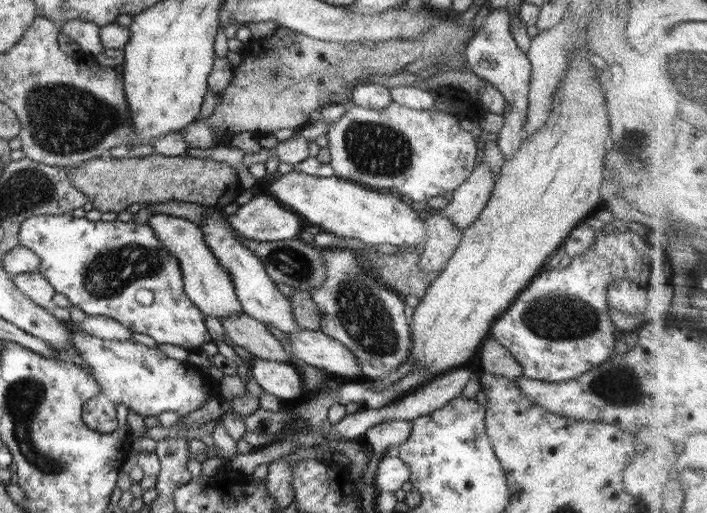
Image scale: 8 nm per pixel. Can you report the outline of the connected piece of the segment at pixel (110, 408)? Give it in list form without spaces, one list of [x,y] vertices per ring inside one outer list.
[[[86,332],[72,333],[72,343],[78,350],[78,354],[90,366],[90,374],[103,390],[98,396],[88,399],[81,412],[82,420],[86,423],[86,426],[97,430],[99,433],[114,430],[117,424],[116,408],[120,404],[125,404],[126,407],[134,410],[136,414],[140,414],[142,417],[157,417],[162,412],[177,412],[179,418],[183,419],[213,396],[212,392],[211,394],[207,393],[208,389],[204,386],[205,375],[198,374],[187,361],[179,361],[166,356],[157,346],[148,347],[134,339],[119,342],[102,340],[102,338]]]

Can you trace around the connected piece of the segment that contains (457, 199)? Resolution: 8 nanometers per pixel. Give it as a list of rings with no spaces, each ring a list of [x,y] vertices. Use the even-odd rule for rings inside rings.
[[[482,160],[475,165],[470,178],[452,192],[448,205],[441,210],[442,216],[452,221],[458,231],[466,231],[486,207],[495,180],[492,169]]]

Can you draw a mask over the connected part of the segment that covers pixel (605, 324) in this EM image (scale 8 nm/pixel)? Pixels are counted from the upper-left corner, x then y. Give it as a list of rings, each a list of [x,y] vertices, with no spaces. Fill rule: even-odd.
[[[631,227],[626,232],[621,232],[620,230],[614,230],[613,234],[605,234],[602,229],[598,229],[596,239],[594,239],[594,245],[580,257],[574,257],[572,262],[568,267],[555,270],[544,269],[541,271],[532,281],[529,282],[529,285],[519,292],[519,295],[515,298],[513,303],[493,322],[493,325],[490,328],[489,336],[493,337],[502,347],[505,347],[512,356],[520,363],[522,367],[522,374],[524,378],[529,378],[530,380],[540,380],[544,382],[564,382],[567,380],[572,380],[578,378],[578,376],[588,372],[590,369],[597,367],[599,364],[602,364],[605,360],[608,360],[609,356],[612,356],[617,340],[618,331],[614,323],[610,320],[608,315],[609,304],[607,303],[606,298],[606,287],[609,284],[612,284],[617,280],[630,280],[639,284],[641,287],[644,287],[655,294],[668,294],[674,296],[675,292],[679,288],[680,284],[684,281],[681,273],[678,271],[676,266],[671,261],[671,257],[667,252],[666,244],[662,244],[662,250],[658,243],[655,243],[654,240],[649,239],[646,234],[638,227]]]

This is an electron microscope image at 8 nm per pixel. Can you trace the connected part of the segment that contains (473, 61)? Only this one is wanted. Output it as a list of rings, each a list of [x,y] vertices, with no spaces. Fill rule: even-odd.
[[[492,9],[481,27],[467,42],[464,54],[465,64],[470,67],[470,70],[497,88],[505,98],[506,108],[501,114],[504,122],[496,133],[496,144],[505,160],[508,160],[516,154],[523,141],[522,126],[527,119],[529,80],[532,70],[527,53],[520,50],[510,31],[508,10]]]

